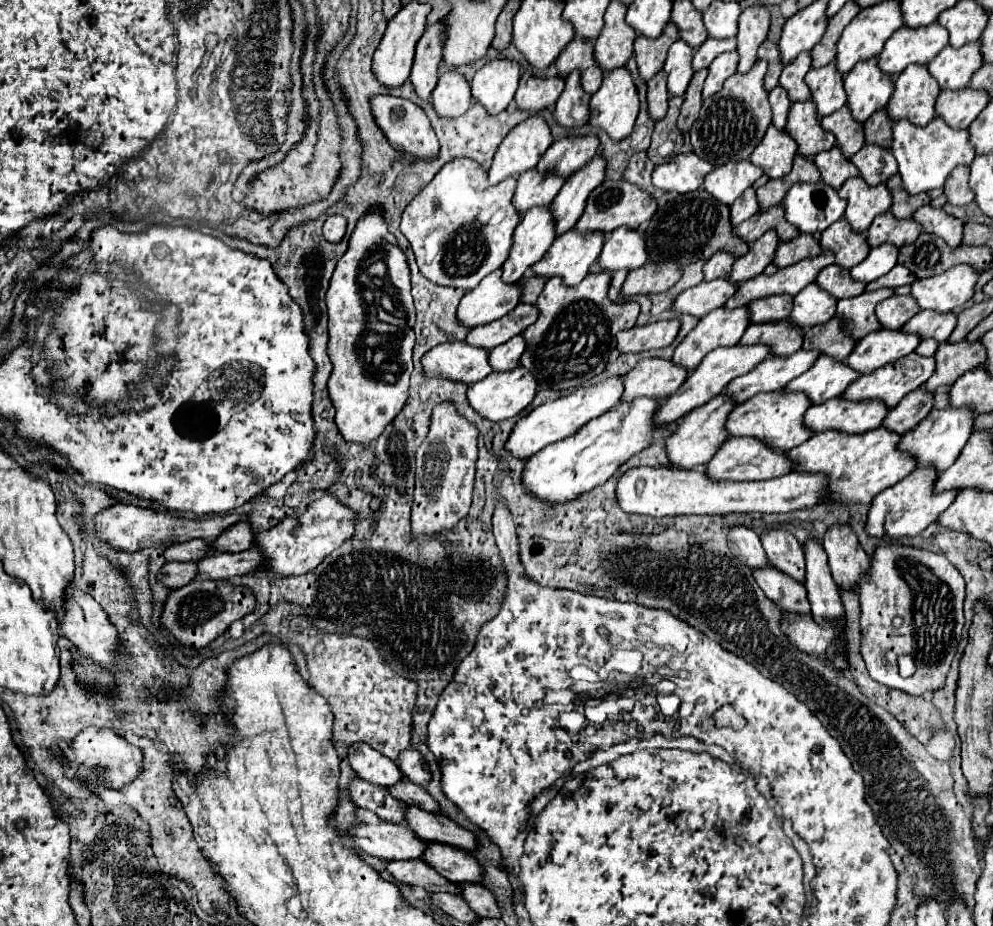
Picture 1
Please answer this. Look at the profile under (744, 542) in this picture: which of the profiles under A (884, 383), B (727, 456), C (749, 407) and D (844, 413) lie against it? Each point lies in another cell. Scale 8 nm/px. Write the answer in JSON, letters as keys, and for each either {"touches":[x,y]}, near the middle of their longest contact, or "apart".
{"A":"apart","B":"apart","C":"apart","D":"apart"}

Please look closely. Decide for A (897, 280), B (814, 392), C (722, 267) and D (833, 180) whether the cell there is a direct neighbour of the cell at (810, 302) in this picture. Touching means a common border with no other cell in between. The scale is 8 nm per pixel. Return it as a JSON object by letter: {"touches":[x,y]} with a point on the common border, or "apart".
{"A":"apart","B":"apart","C":"apart","D":"apart"}

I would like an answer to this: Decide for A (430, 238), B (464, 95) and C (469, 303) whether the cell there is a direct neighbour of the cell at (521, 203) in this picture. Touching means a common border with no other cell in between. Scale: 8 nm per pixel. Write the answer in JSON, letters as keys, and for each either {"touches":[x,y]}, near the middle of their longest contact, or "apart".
{"A":{"touches":[512,198]},"B":"apart","C":"apart"}

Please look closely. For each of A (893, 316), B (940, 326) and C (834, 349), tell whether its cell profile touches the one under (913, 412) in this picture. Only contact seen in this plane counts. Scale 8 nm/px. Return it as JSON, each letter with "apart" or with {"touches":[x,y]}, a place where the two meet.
{"A":"apart","B":"apart","C":"apart"}

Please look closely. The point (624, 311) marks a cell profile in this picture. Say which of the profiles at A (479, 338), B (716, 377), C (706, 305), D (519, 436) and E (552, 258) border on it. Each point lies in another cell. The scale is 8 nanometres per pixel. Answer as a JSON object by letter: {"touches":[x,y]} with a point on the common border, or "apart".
{"A":{"touches":[533,321]},"B":"apart","C":"apart","D":{"touches":[580,386]},"E":{"touches":[564,284]}}

